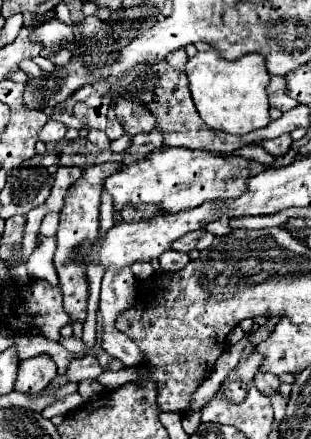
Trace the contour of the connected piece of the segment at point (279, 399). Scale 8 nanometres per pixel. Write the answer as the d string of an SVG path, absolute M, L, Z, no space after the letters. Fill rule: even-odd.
M279 391L271 393L271 395L269 395L269 399L271 399L271 405L273 405L273 409L275 409L275 421L277 421L277 423L281 423L281 419L285 417L287 399L285 399L285 397L283 397Z

